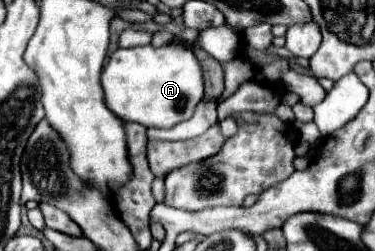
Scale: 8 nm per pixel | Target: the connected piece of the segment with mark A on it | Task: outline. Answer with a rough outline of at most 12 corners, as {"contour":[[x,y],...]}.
{"contour":[[117,49],[105,105],[143,127],[173,127],[201,101],[191,49]]}

